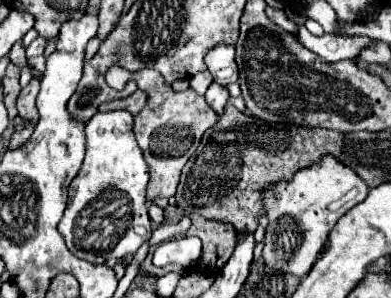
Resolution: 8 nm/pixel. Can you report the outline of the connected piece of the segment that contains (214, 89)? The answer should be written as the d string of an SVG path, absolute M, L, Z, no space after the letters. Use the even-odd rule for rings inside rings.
M211 83L209 85L209 89L207 89L207 93L205 93L205 99L209 101L209 105L215 109L215 113L221 113L223 111L223 107L227 105L227 99L229 99L229 91L223 87L223 85L219 85L219 83Z

